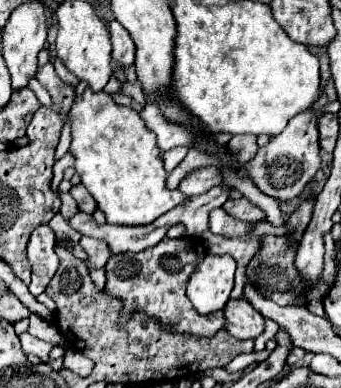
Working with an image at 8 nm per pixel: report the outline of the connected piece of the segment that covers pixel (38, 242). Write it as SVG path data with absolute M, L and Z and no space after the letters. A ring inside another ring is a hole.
M47 223L35 227L35 231L29 235L27 257L33 267L33 279L31 279L29 291L35 297L45 291L53 273L59 267L59 257L55 255L55 243L57 243L55 233Z

